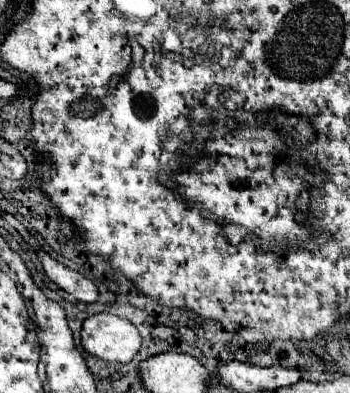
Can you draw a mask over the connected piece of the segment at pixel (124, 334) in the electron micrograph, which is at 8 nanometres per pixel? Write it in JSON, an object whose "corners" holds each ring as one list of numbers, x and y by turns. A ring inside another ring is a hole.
{"corners":[[96,313,82,325,82,345,100,359,128,363,140,351,142,337,128,319,110,313]]}

